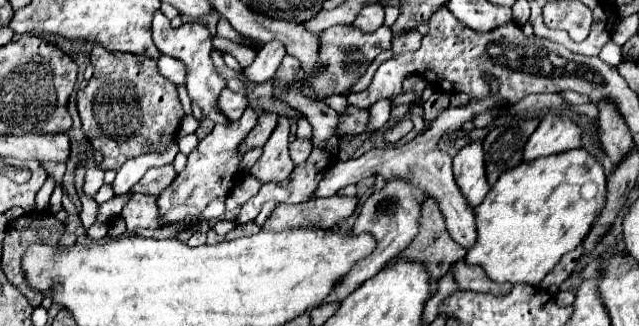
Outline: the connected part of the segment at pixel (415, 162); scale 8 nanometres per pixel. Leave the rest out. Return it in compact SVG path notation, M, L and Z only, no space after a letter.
M492 89L490 97L484 97L484 99L470 99L466 105L460 105L460 107L448 107L444 109L436 119L434 123L430 125L428 131L424 131L422 135L418 135L416 139L412 139L410 143L402 145L402 147L388 147L388 149L370 149L368 153L364 153L362 157L358 159L348 159L348 161L336 161L336 165L330 165L330 169L324 173L322 181L318 183L316 191L310 199L324 199L324 197L332 197L336 195L342 187L346 185L356 185L360 183L362 179L366 177L372 177L372 175L382 175L384 181L392 181L392 179L406 179L412 187L420 189L422 193L426 193L428 197L436 199L442 215L444 215L444 223L446 223L446 229L450 233L450 237L460 243L464 249L468 249L474 241L476 241L476 229L474 229L474 209L466 205L466 199L462 197L456 181L454 181L454 175L452 175L452 157L448 153L442 153L438 149L438 141L442 135L446 133L452 133L452 131L458 131L462 129L462 125L466 121L472 121L478 113L486 113L490 109L496 109L496 107L502 107L502 99L498 95L496 89Z

